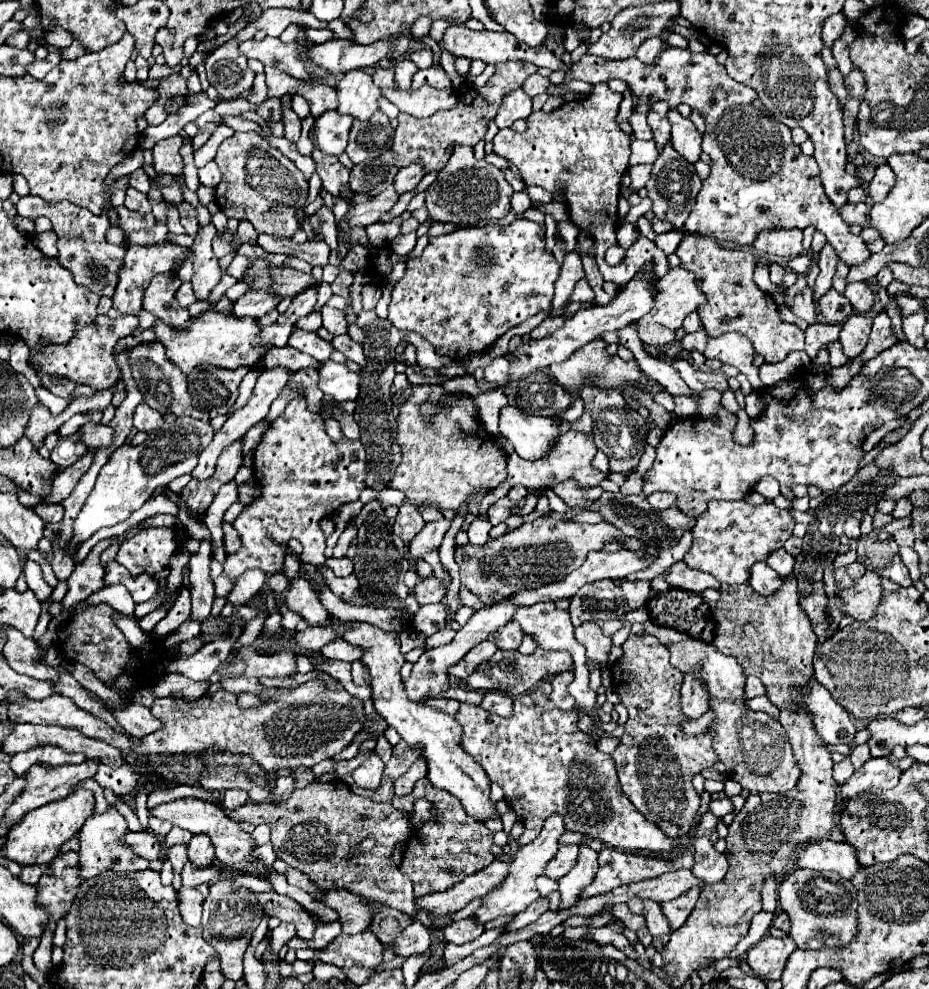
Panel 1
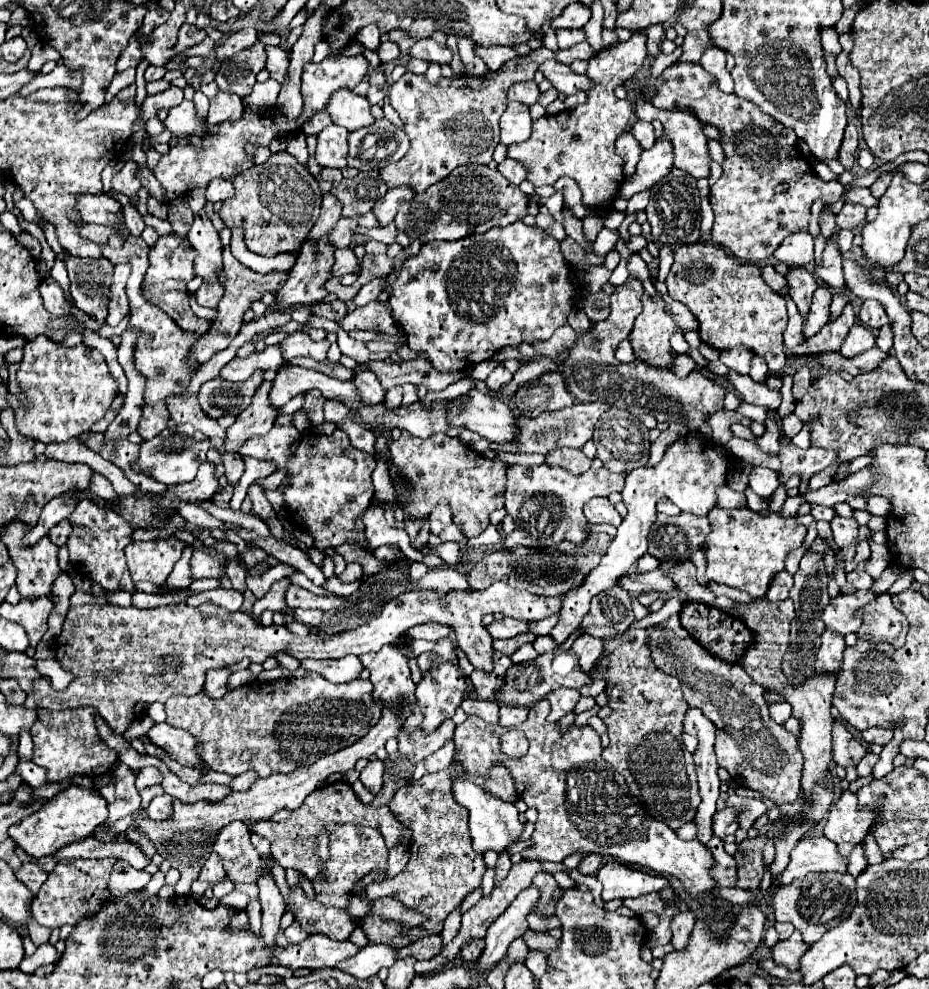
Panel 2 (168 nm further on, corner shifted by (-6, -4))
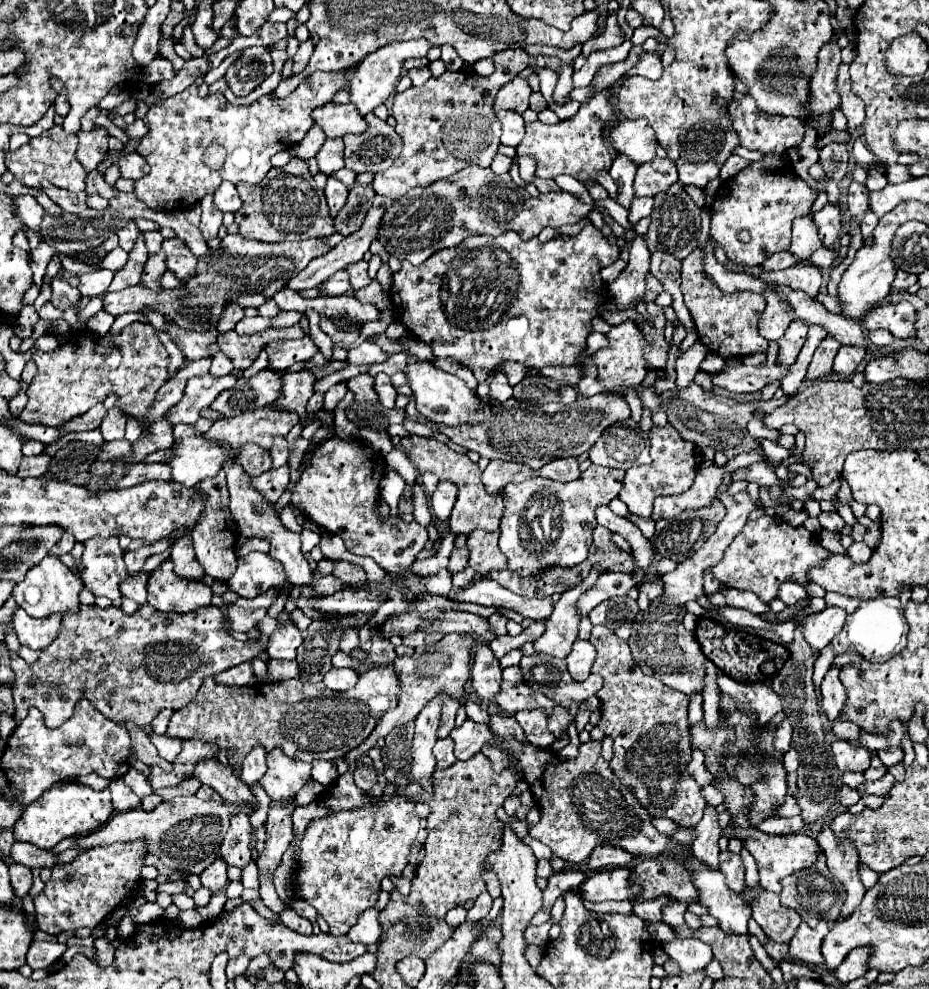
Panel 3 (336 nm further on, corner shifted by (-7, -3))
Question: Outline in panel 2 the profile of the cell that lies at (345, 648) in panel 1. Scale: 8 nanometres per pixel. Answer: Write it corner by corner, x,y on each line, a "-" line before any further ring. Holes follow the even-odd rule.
346,655
342,659
304,659
302,667
308,671
316,671
332,683
346,683
358,679
362,673
362,663
354,655

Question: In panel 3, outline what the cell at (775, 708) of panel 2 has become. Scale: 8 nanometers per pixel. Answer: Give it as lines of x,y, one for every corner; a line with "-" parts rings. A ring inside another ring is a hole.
785,718
783,722
781,722
781,726
775,730
775,738
773,738
773,746
777,748
777,750
781,750
781,754
787,754
787,750
789,750
789,744
791,744
791,722
789,722
789,718

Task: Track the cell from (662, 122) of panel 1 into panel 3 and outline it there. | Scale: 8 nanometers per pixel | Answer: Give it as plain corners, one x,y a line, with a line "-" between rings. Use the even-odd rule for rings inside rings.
655,158
655,162
647,162
637,168
635,174
635,194
637,196
655,196
667,186
677,182
677,170
675,164
665,158

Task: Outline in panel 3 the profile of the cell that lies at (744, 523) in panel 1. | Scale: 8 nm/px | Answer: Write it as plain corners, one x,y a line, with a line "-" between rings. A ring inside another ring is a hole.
763,514
755,522
747,522
743,530
735,536
731,546
727,546
723,558
719,564
711,568
715,580
719,580
727,588
739,588
739,590
751,590
755,592
763,602
771,602
777,598
779,586
787,580
807,584
811,582
809,570
829,558
831,552
825,550
819,540
801,528
793,528
791,524
771,518

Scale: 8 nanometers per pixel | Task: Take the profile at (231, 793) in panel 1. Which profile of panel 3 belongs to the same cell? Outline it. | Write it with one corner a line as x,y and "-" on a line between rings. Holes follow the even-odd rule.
255,746
255,748
243,758
241,780
243,780
245,784
259,782
259,778
265,774
265,770
267,770
267,766
265,766
265,756
267,756
267,752
263,750
263,746

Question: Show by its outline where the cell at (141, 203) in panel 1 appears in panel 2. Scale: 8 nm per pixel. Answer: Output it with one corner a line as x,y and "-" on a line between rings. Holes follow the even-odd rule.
128,203
128,205
124,205
124,221
126,221
126,227
130,229
130,233
132,235
140,235
142,233
142,229
146,227
144,225
144,217
138,213
138,209
132,205
132,203

